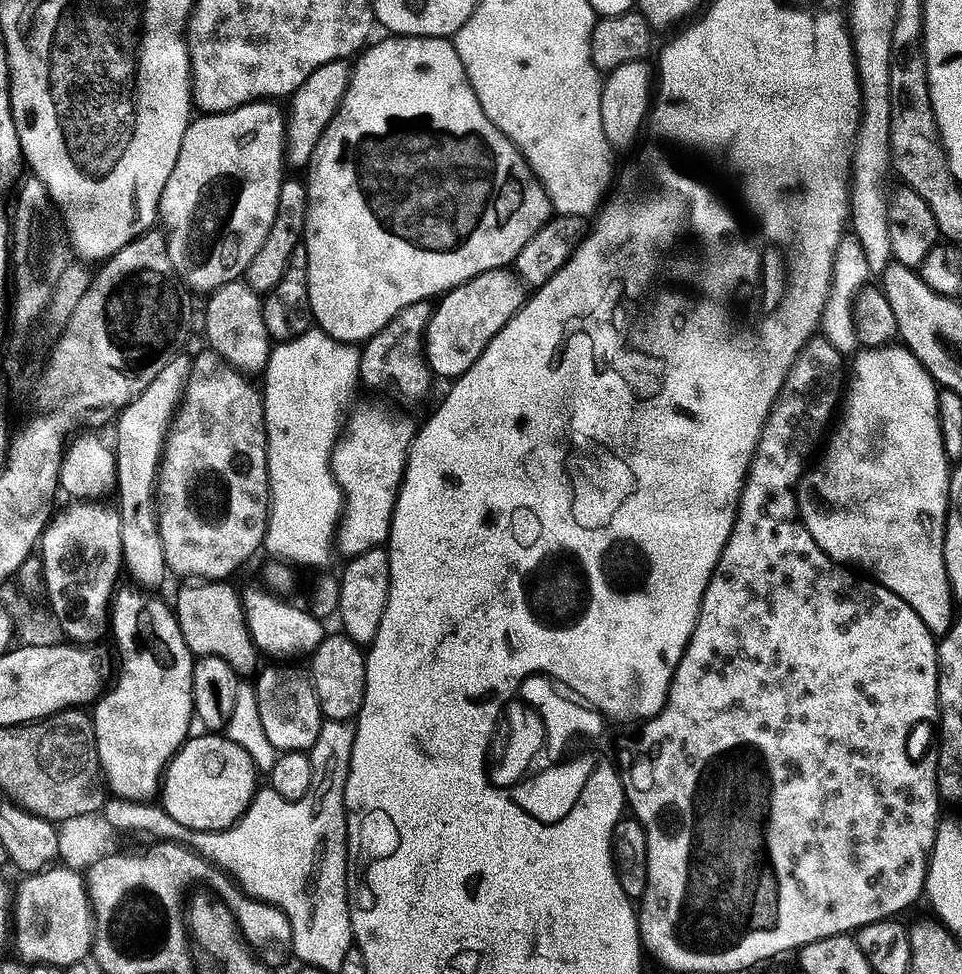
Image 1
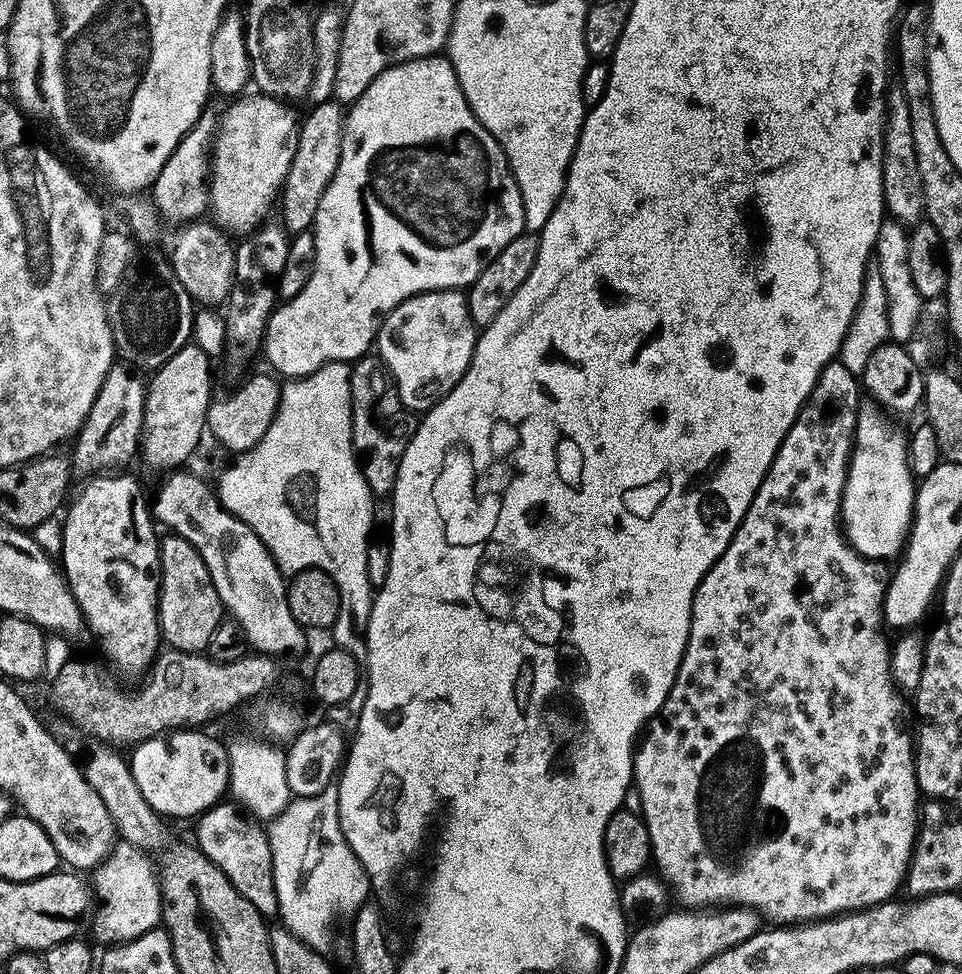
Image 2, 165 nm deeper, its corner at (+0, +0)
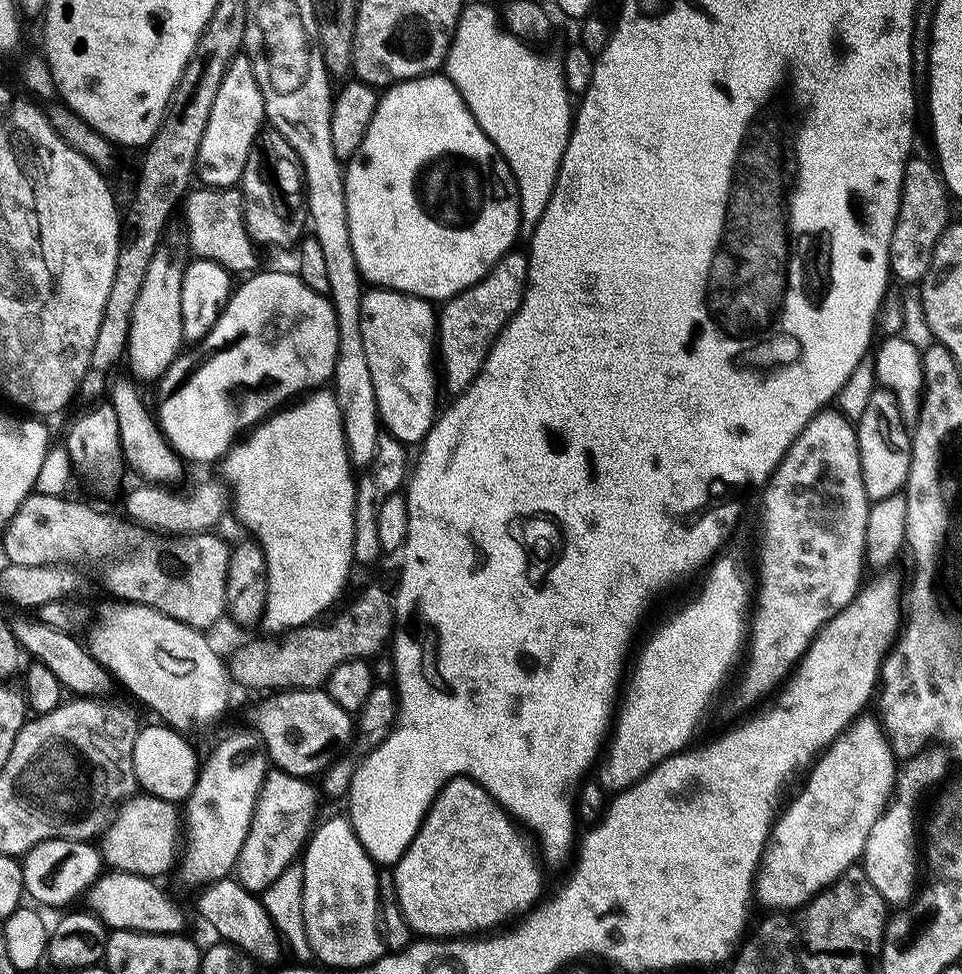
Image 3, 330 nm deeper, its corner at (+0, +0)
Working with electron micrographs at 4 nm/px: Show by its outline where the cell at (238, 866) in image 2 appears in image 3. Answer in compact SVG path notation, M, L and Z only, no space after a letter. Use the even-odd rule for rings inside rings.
M279 770L269 771L260 791L252 829L246 838L246 846L242 846L238 865L240 885L248 892L264 893L301 857L317 823L316 807L319 806L321 797L318 795L317 785L315 788L314 784Z

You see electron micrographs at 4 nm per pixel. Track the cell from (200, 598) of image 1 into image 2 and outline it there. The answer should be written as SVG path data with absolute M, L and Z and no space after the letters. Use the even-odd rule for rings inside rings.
M172 534L167 537L160 545L160 630L162 633L162 640L165 645L173 652L199 652L201 654L207 653L210 642L214 638L214 634L218 630L218 626L224 623L226 613L224 611L224 604L218 598L218 590L214 590L214 582L210 578L210 570L206 570L206 562L202 558L202 554L198 554L198 550L194 550L194 546L190 546L190 542L186 542L182 537Z

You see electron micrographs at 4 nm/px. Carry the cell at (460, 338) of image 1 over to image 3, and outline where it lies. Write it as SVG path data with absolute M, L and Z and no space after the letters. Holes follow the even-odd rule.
M376 288L364 293L362 310L362 342L366 342L366 359L374 377L374 390L383 431L405 446L423 445L437 422L436 384L438 388L438 312L420 296L407 296L390 288Z

